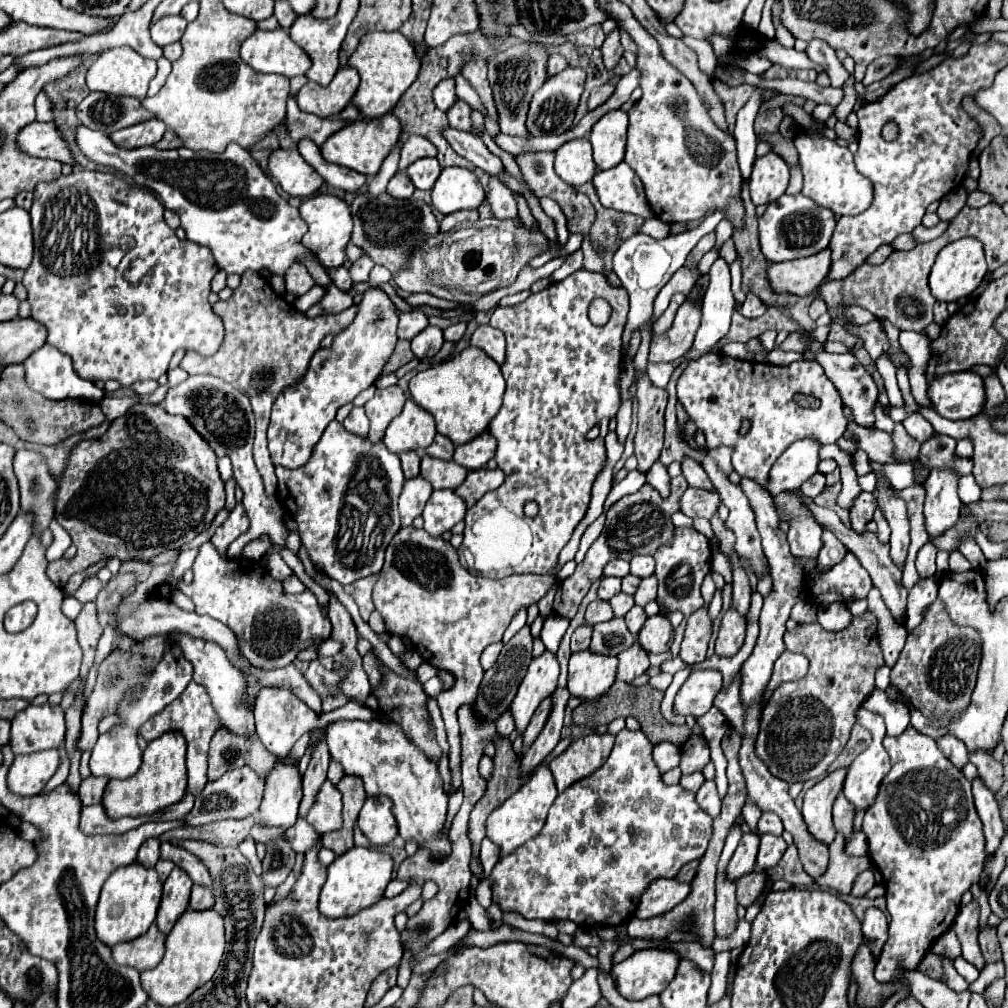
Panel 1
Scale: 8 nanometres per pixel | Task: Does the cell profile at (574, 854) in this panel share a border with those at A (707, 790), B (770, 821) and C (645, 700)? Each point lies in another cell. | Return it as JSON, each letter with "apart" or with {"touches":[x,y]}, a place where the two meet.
{"A":{"touches":[702,808]},"B":"apart","C":{"touches":[646,737]}}

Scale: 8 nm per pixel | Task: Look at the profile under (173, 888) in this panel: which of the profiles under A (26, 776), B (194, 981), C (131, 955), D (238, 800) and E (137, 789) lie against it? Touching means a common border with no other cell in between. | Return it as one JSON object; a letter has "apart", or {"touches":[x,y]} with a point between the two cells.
{"A":"apart","B":{"touches":[176,921]},"C":{"touches":[159,928]},"D":"apart","E":"apart"}

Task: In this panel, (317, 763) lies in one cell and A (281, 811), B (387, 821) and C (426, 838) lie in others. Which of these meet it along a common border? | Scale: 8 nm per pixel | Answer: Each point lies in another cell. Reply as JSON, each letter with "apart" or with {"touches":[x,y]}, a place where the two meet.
{"A":{"touches":[301,797]},"B":"apart","C":{"touches":[328,749]}}

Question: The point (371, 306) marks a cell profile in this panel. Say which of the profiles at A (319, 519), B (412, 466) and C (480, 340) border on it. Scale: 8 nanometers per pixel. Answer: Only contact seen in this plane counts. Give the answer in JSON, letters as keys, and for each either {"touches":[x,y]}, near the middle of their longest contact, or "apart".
{"A":{"touches":[312,451]},"B":"apart","C":"apart"}

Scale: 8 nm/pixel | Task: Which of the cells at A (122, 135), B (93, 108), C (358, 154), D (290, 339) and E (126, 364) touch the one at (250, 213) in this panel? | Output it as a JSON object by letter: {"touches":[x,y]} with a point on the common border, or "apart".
{"A":{"touches":[128,148]},"B":{"touches":[94,129]},"C":"apart","D":{"touches":[251,269]},"E":{"touches":[140,185]}}

